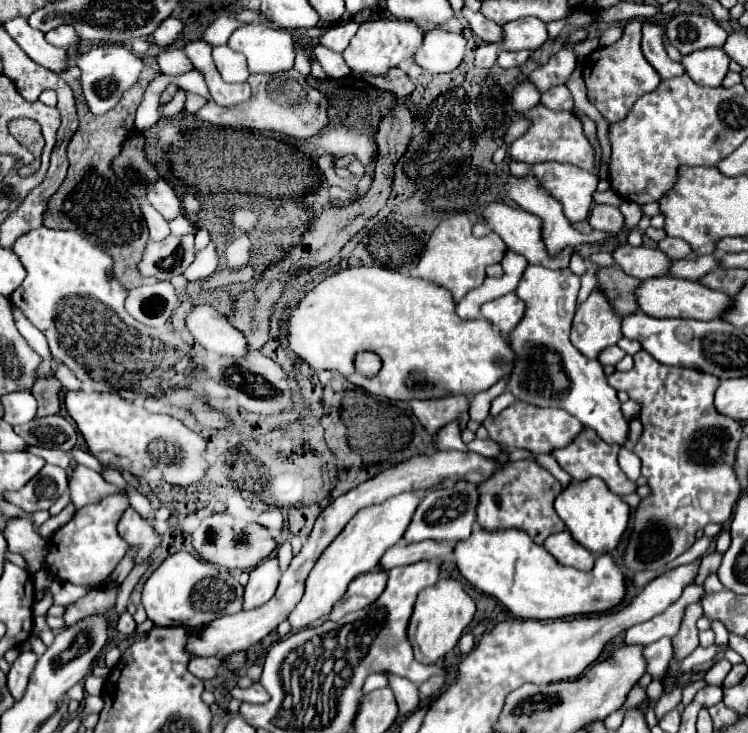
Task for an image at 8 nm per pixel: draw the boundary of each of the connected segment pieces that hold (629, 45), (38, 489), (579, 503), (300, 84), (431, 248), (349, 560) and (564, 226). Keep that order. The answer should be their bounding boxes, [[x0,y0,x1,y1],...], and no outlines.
[[582,20,660,124],[4,464,68,514],[554,478,630,552],[196,70,328,138],[410,214,506,302],[288,492,420,628],[508,178,619,258]]

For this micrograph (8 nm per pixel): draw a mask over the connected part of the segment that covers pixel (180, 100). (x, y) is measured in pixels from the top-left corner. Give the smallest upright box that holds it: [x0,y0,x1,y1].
[159,90,184,116]

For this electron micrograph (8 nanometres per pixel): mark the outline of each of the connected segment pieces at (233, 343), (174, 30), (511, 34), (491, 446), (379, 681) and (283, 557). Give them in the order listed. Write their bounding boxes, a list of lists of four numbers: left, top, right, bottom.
[[186,306,248,356],[154,16,182,46],[504,18,548,50],[468,440,500,458],[362,674,388,694],[278,540,292,572]]

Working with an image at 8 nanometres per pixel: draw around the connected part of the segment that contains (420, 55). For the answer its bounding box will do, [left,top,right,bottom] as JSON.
[412,28,466,74]

